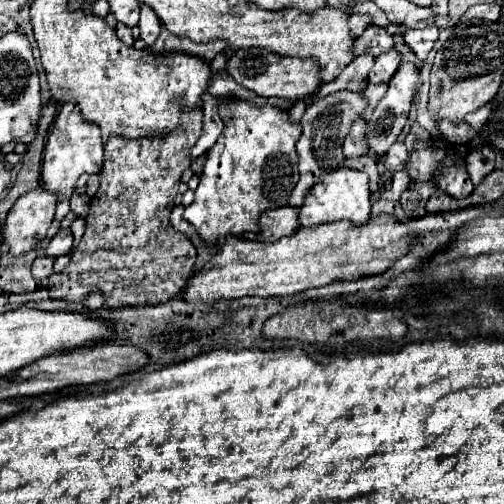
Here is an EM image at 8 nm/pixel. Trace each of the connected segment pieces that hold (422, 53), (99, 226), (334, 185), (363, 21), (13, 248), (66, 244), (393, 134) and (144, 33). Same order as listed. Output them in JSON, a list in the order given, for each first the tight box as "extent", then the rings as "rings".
[{"extent":[405,27,439,61],"rings":[[[427,27],[427,29],[407,29],[405,31],[405,43],[413,49],[413,53],[425,61],[427,55],[431,53],[437,37],[439,37],[439,29],[437,27]]]},{"extent":[47,107,203,309],"rings":[[[203,107],[189,109],[185,117],[181,117],[181,125],[177,131],[165,137],[143,137],[143,139],[125,139],[125,137],[109,137],[105,143],[105,161],[99,173],[101,185],[95,197],[91,199],[89,215],[85,217],[85,235],[81,245],[75,249],[71,263],[61,273],[53,273],[47,279],[47,291],[51,299],[65,299],[81,303],[91,287],[101,287],[105,295],[107,309],[121,307],[141,307],[171,301],[181,293],[189,277],[195,273],[195,257],[197,251],[187,235],[175,231],[169,223],[171,203],[179,189],[181,173],[191,165],[189,149],[197,143],[203,129]]]},{"extent":[299,169,371,227],"rings":[[[337,169],[323,177],[323,181],[317,181],[313,189],[305,195],[305,201],[299,209],[299,223],[303,227],[313,227],[315,223],[325,221],[339,221],[349,219],[357,225],[365,223],[371,217],[371,193],[369,193],[369,177],[367,173],[355,171],[355,169]]]},{"extent":[349,15,373,37],"rings":[[[351,15],[349,17],[349,27],[351,27],[351,33],[355,37],[359,37],[371,23],[373,23],[371,15]]]},{"extent":[3,187,57,255],"rings":[[[37,187],[17,199],[3,227],[3,241],[13,255],[39,247],[55,217],[55,207],[57,195],[45,187]]]},{"extent":[45,229,73,257],"rings":[[[61,229],[49,243],[49,247],[45,249],[45,255],[49,257],[59,257],[59,255],[65,255],[73,245],[73,233],[71,229]]]},{"extent":[367,63,421,157],"rings":[[[403,63],[399,67],[399,71],[395,73],[395,77],[389,81],[389,89],[385,93],[385,97],[377,103],[375,111],[373,111],[373,119],[367,121],[367,145],[369,145],[369,153],[373,153],[375,157],[383,157],[389,147],[397,141],[399,133],[403,131],[405,123],[407,123],[407,115],[411,109],[411,101],[417,93],[421,81],[421,71],[413,65],[413,63]]]},{"extent":[139,5,161,47],"rings":[[[149,5],[141,7],[139,29],[141,29],[141,39],[147,43],[147,47],[151,47],[157,41],[159,33],[161,33],[161,21],[159,21],[159,17],[153,13],[153,9]]]}]

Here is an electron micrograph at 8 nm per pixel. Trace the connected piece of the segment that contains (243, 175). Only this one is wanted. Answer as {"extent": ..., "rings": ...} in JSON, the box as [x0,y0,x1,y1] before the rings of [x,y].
{"extent":[183,99,301,243],"rings":[[[233,99],[221,105],[221,119],[225,123],[223,133],[207,153],[207,161],[205,161],[193,203],[183,211],[183,219],[197,229],[197,233],[205,243],[217,243],[225,235],[241,235],[247,231],[259,233],[259,225],[257,225],[259,215],[265,209],[283,207],[299,179],[299,169],[297,169],[299,157],[295,151],[295,143],[301,135],[301,123],[293,123],[285,107],[269,105],[269,103],[261,107],[249,101]]]}

